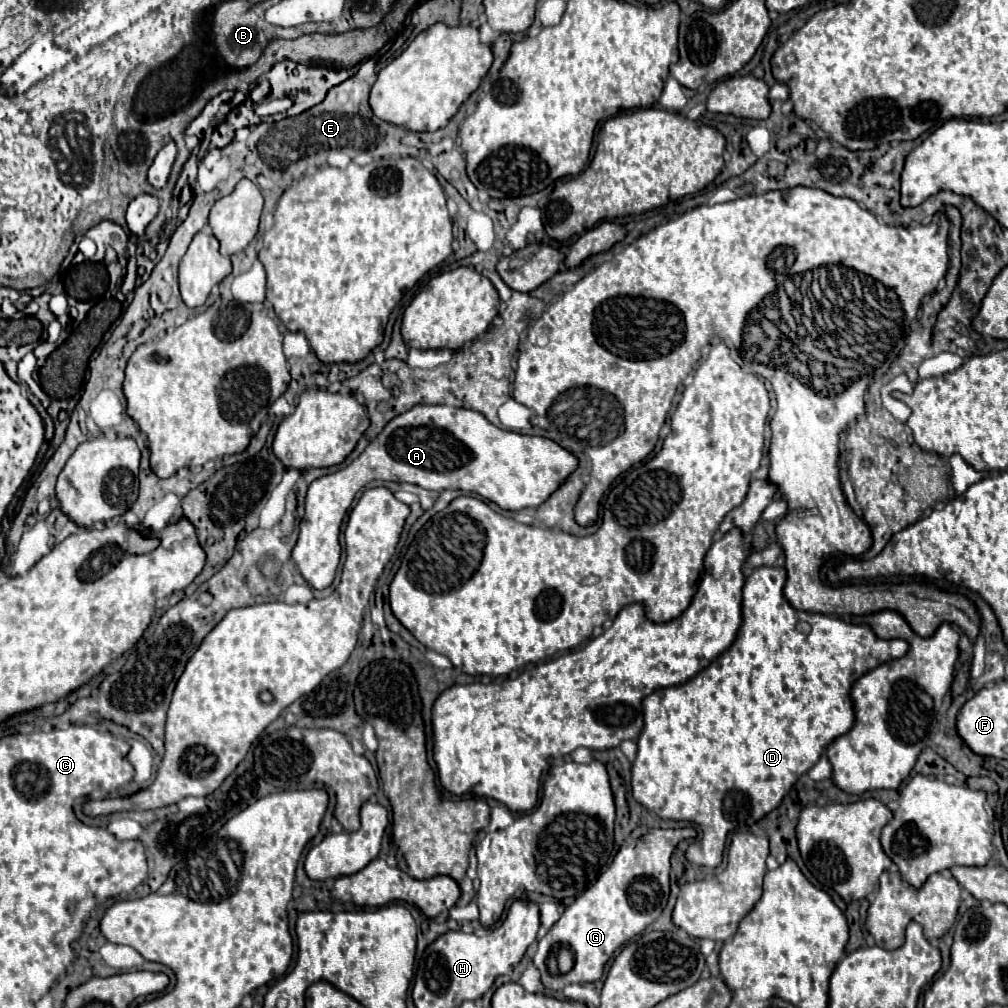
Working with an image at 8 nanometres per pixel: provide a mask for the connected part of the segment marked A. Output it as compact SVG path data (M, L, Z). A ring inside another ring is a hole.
M415 405L391 419L347 467L315 479L305 497L305 515L291 559L313 589L327 589L341 557L339 527L353 495L369 481L403 481L423 489L473 491L505 511L539 507L577 469L577 457L545 437L521 435L491 425L481 413L451 405Z

